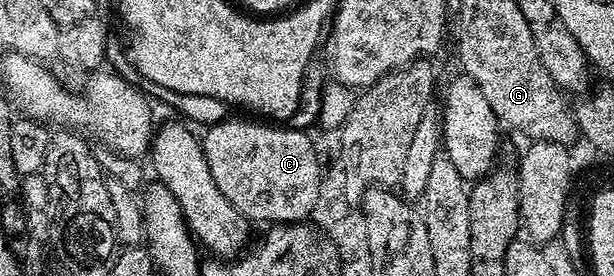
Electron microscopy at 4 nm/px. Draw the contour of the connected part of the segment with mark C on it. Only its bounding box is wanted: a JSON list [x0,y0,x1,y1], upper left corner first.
[201,117,323,225]

